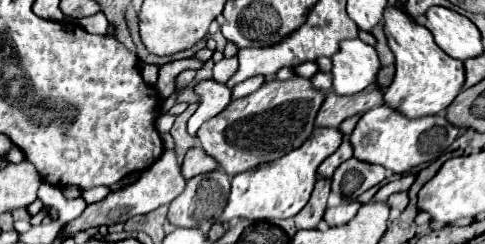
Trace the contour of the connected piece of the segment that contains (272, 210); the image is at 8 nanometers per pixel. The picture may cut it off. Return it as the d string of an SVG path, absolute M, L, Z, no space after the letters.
M314 128L312 136L288 156L282 156L274 162L266 162L254 170L236 174L232 178L232 190L228 196L228 204L220 216L222 222L232 218L248 218L248 220L274 220L274 218L292 218L296 216L310 200L310 194L316 184L316 170L342 142L342 134L338 128Z

